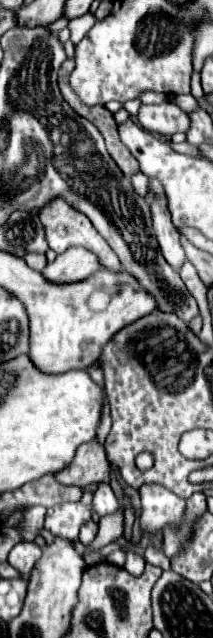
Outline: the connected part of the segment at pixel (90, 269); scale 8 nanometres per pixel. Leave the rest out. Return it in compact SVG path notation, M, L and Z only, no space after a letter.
M68 248L64 254L58 254L54 262L46 268L46 280L52 284L72 284L86 280L100 268L98 258L84 248Z

